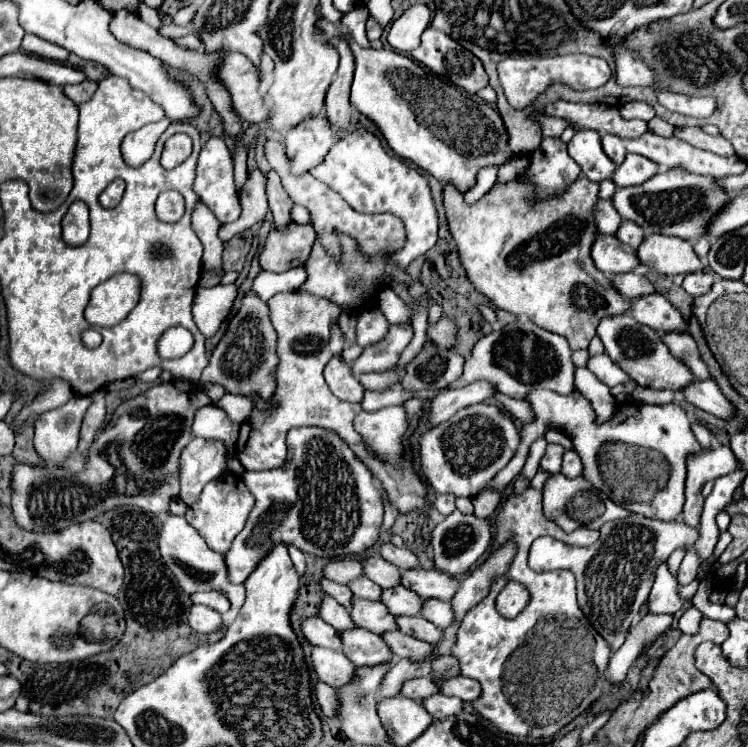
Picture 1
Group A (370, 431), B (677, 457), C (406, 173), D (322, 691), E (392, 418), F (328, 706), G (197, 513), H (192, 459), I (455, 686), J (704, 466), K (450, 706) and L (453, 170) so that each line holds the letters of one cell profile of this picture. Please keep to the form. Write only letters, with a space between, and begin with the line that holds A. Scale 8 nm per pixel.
A E
B
C
D F
G
H
I
J
K
L

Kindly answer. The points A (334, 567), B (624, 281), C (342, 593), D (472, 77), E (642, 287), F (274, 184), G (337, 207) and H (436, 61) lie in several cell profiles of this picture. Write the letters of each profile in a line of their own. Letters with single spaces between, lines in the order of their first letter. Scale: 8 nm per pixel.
A
B E
C
D H
F
G

